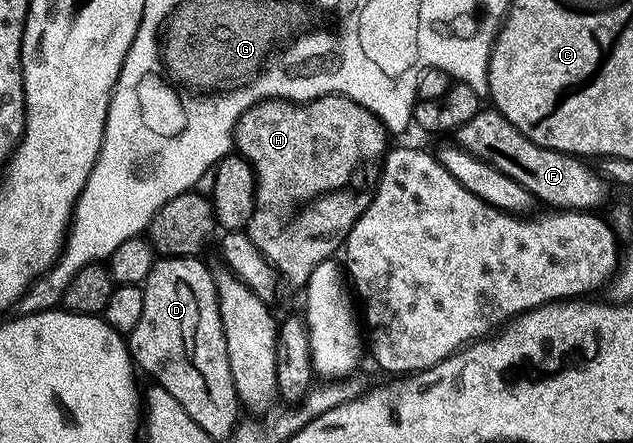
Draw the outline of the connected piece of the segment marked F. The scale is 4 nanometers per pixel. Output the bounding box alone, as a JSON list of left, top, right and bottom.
[457,106,608,212]

